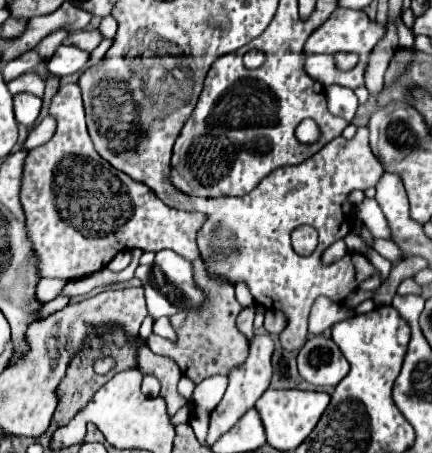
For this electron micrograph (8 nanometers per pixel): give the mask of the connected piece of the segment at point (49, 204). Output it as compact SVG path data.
M63 84L57 90L51 100L49 114L57 122L55 136L47 144L29 150L25 158L25 172L21 178L21 206L25 212L25 230L27 238L31 240L41 278L77 280L105 268L117 252L133 248L143 248L145 252L173 250L179 252L179 256L183 256L185 260L199 258L199 250L195 244L197 230L201 228L199 214L165 206L147 186L137 184L123 172L117 172L107 160L103 160L95 152L93 142L87 134L81 90L77 84Z

